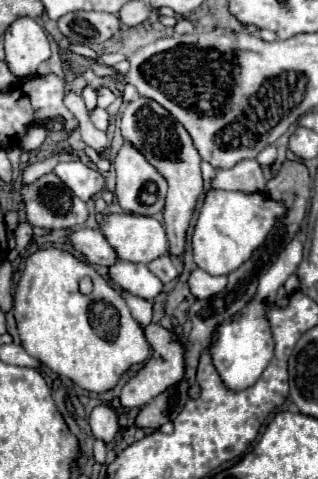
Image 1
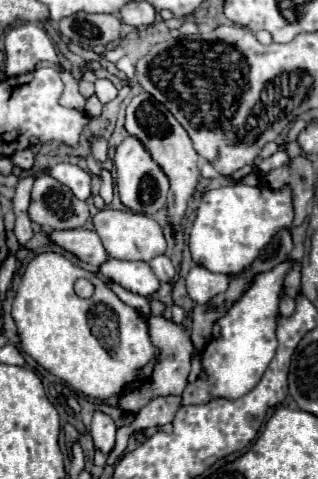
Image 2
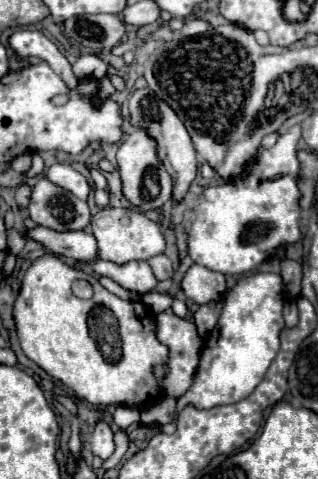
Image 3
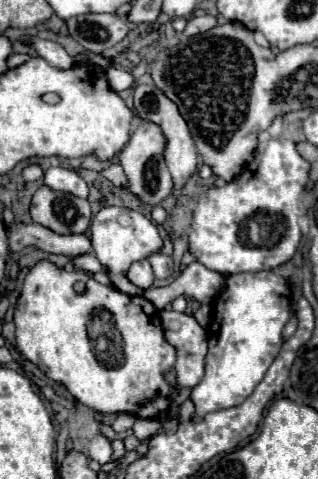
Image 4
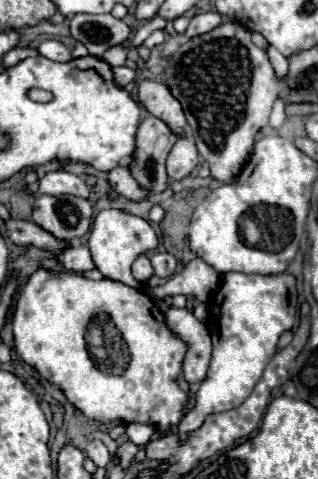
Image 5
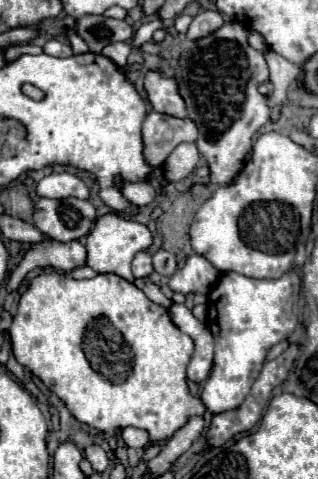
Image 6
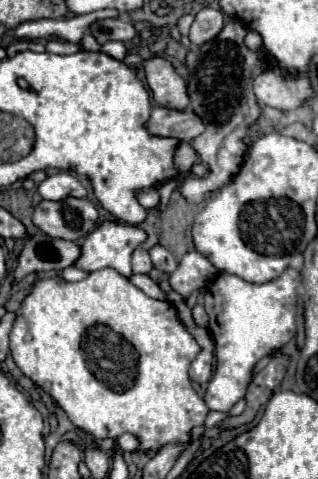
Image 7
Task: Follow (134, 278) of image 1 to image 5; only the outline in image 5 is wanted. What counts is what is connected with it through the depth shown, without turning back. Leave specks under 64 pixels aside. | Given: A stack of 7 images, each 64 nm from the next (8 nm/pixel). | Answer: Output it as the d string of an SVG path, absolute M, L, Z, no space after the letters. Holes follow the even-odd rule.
M74 242L72 248L64 248L64 252L56 252L56 260L68 272L84 272L84 270L94 268L94 262L90 258L90 250L80 242ZM140 254L140 256L136 258L136 262L132 264L132 274L134 274L134 278L136 278L140 284L146 284L146 282L148 282L148 278L154 274L148 254Z

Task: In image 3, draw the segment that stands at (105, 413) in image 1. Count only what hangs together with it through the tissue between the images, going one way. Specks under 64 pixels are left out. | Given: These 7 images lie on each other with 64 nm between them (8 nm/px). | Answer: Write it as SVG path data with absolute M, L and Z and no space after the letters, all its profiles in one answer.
M98 422L96 428L94 428L94 434L90 438L90 450L94 456L102 458L102 460L108 460L114 452L114 442L112 442L112 430L106 422Z

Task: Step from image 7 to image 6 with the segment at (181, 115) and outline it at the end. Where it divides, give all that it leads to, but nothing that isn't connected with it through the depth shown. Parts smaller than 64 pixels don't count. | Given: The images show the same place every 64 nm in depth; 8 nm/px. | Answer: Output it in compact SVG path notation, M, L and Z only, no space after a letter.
M152 110L144 120L142 136L146 144L144 148L146 162L158 168L156 172L152 172L148 182L158 186L164 180L160 166L180 142L194 142L198 138L198 126L190 118L176 118Z

